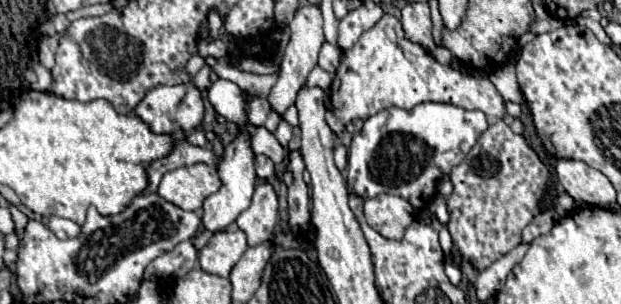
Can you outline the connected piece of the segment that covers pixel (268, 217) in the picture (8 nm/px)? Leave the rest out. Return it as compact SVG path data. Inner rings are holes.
M258 181L252 205L238 215L236 225L246 233L248 245L254 247L270 239L278 223L278 197L268 181Z

